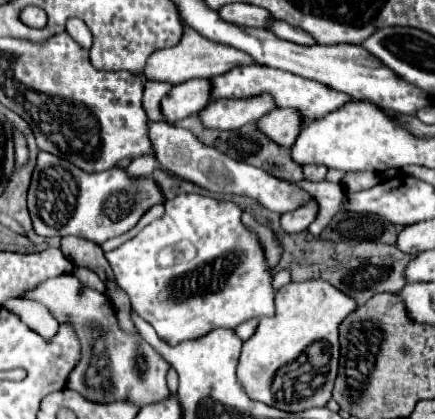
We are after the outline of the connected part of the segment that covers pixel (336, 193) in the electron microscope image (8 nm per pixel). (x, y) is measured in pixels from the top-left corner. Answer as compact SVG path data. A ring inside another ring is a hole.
M306 179L292 182L309 192L317 201L319 211L314 222L307 231L314 237L319 237L323 229L330 223L333 216L341 209L344 190L341 184L323 180L311 182Z

